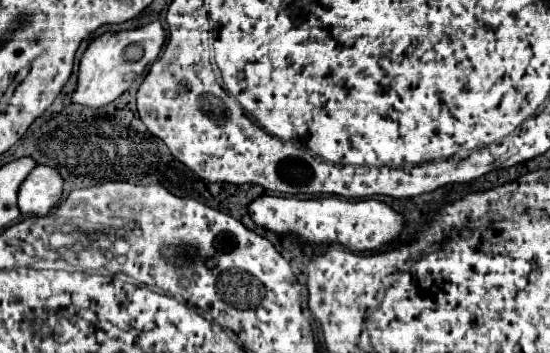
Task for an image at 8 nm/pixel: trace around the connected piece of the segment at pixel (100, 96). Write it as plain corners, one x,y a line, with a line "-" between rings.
159,21
143,25
141,29
103,33
101,37
93,39
91,45
85,49
85,53
81,55
77,71
77,87
73,91
71,101
91,109
99,109
105,107
107,103
113,103
159,57
163,43
165,43
165,31

